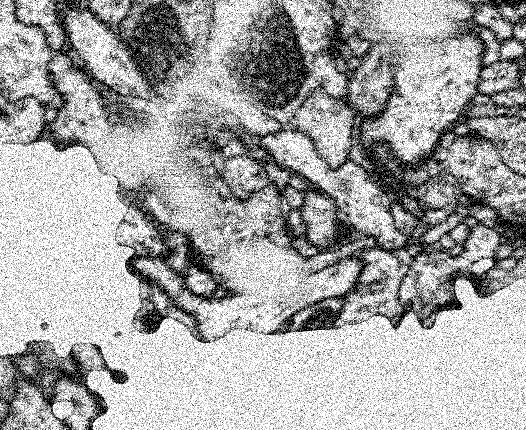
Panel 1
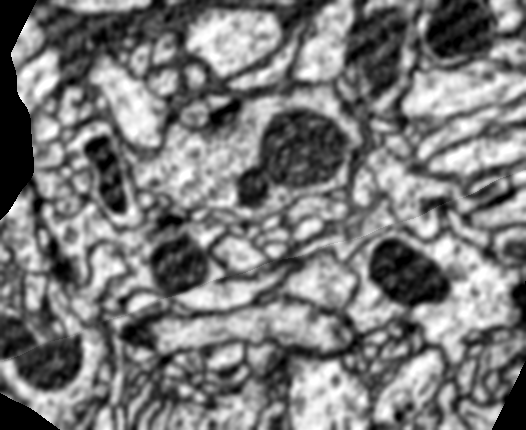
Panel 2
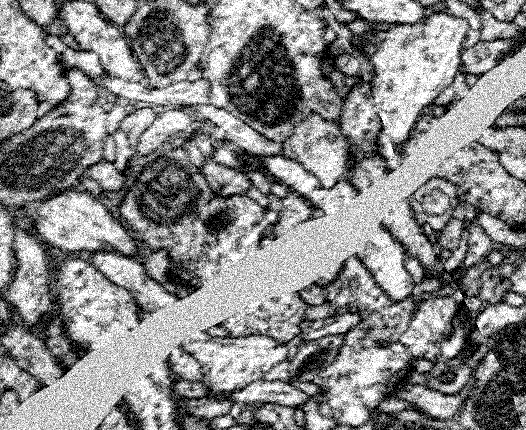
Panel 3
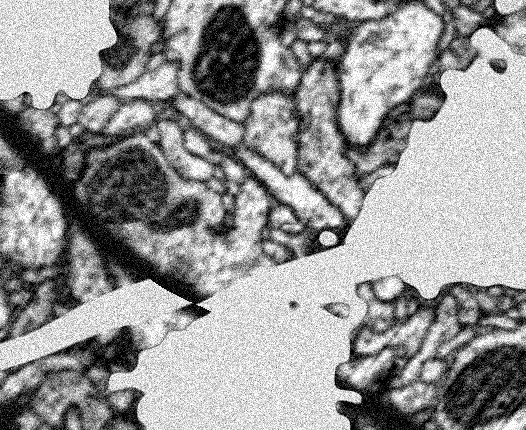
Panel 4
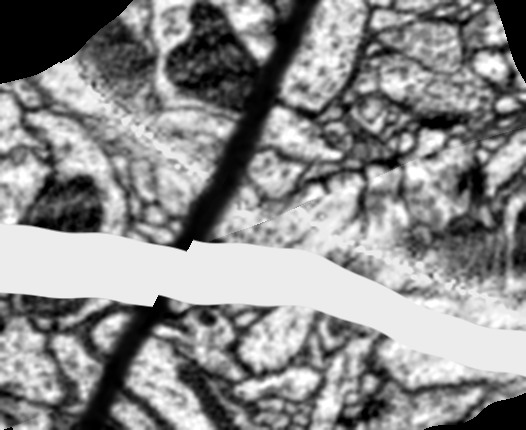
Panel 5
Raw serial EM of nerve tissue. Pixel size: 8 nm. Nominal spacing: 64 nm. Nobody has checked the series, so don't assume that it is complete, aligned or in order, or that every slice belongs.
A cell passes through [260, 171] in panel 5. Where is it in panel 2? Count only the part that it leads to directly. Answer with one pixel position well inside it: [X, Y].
[240, 257]

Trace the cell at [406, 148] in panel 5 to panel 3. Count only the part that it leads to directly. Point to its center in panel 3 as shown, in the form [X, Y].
[451, 235]

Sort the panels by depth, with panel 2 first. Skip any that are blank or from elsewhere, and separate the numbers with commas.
2, 4, 3, 1, 5

